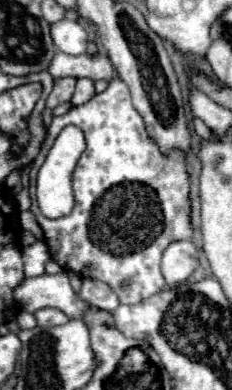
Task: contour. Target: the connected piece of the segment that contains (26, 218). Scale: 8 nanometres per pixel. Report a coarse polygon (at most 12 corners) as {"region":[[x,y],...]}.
{"region":[[30,210],[20,212],[20,224],[36,240],[44,240],[38,222]]}

